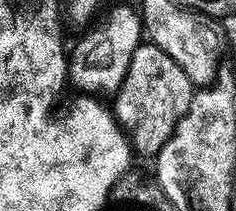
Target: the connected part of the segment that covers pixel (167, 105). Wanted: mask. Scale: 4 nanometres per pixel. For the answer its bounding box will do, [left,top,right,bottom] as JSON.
[113,41,196,157]

